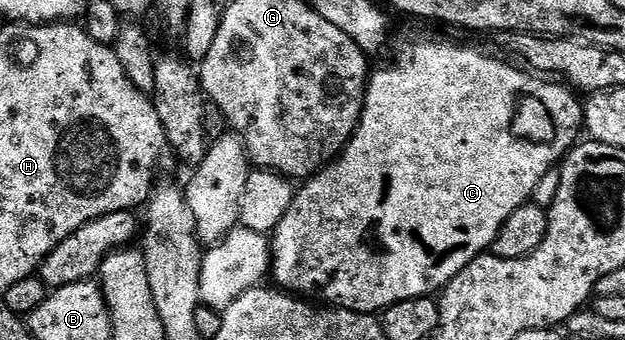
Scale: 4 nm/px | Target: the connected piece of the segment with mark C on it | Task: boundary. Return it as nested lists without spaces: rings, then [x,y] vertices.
[[[415,40],[400,50],[399,57],[395,60],[395,68],[372,71],[367,81],[363,113],[355,128],[355,135],[343,147],[338,158],[315,173],[296,191],[285,218],[281,218],[270,237],[270,275],[273,280],[275,276],[274,283],[288,293],[310,298],[327,306],[348,308],[350,312],[368,314],[382,313],[384,308],[397,302],[405,302],[409,298],[434,297],[442,293],[447,283],[457,278],[457,274],[461,274],[461,270],[465,270],[469,262],[473,262],[476,256],[490,249],[501,226],[505,226],[505,218],[509,218],[513,210],[517,210],[534,197],[535,187],[541,182],[541,178],[545,178],[545,174],[552,171],[580,139],[581,129],[585,124],[585,108],[581,100],[579,104],[580,97],[566,83],[556,82],[554,79],[519,68],[465,44],[445,44],[441,40]]]

